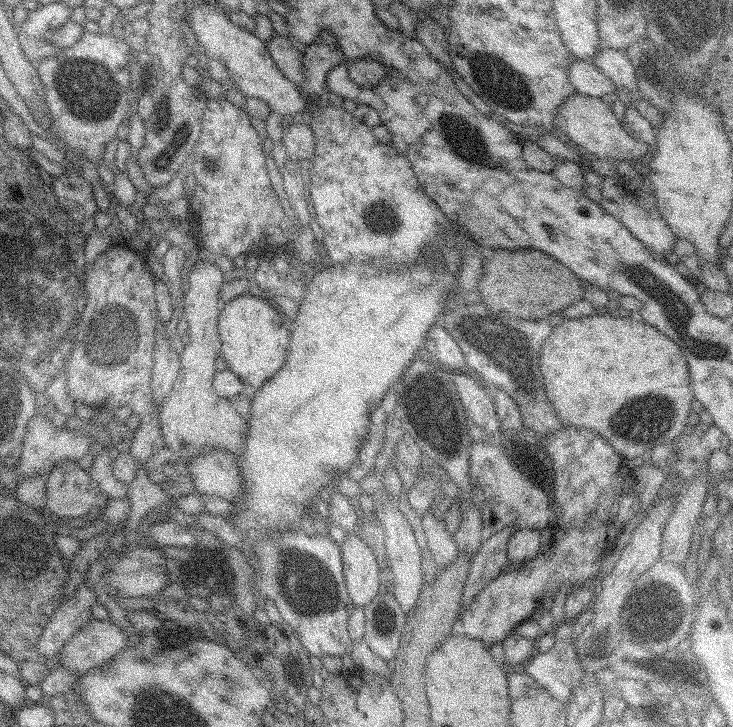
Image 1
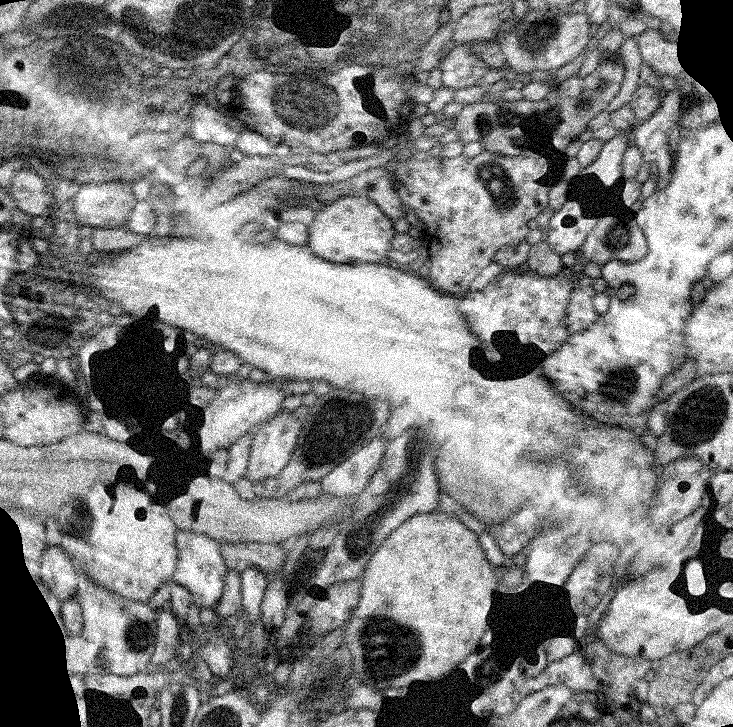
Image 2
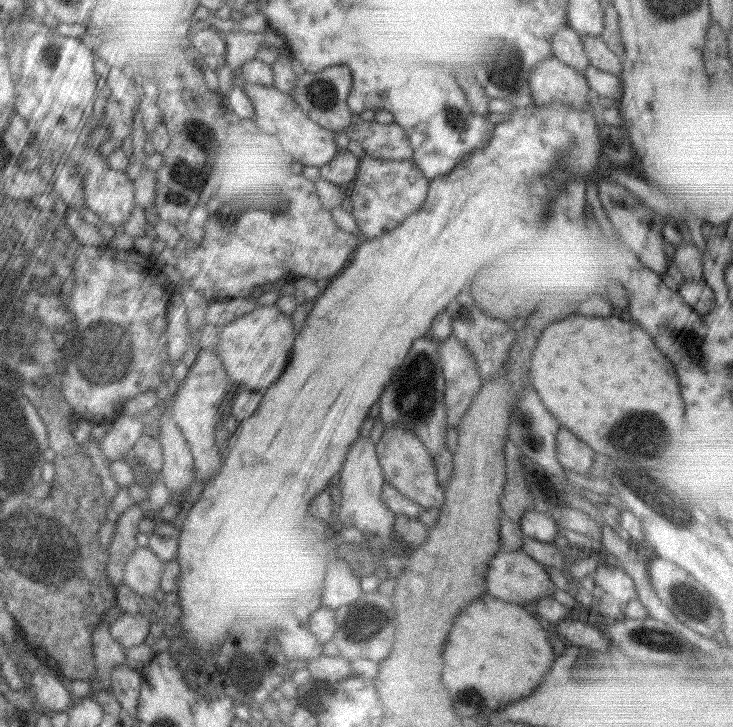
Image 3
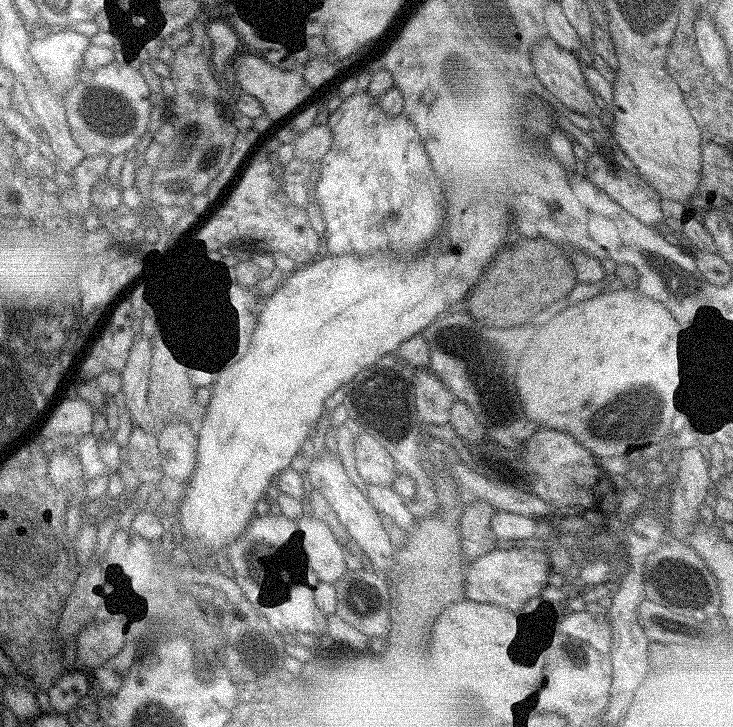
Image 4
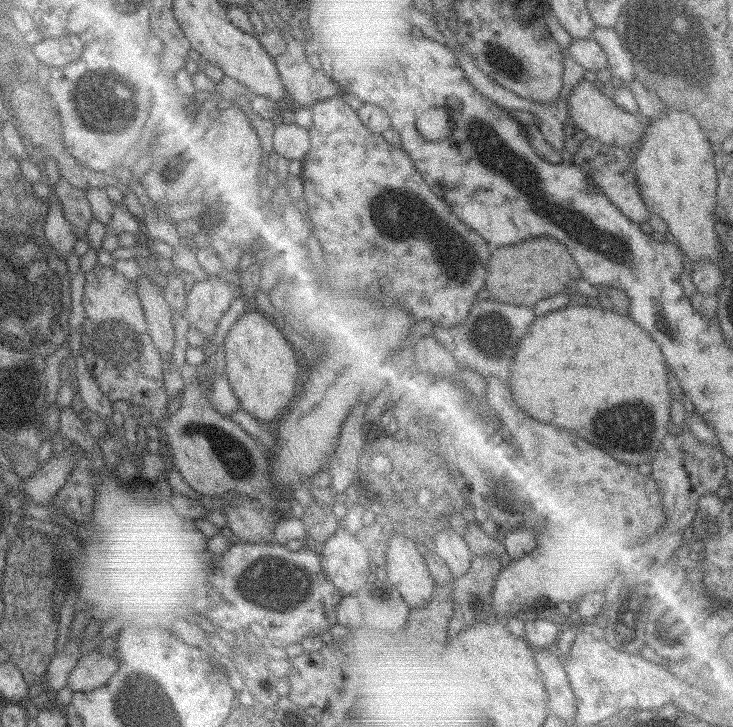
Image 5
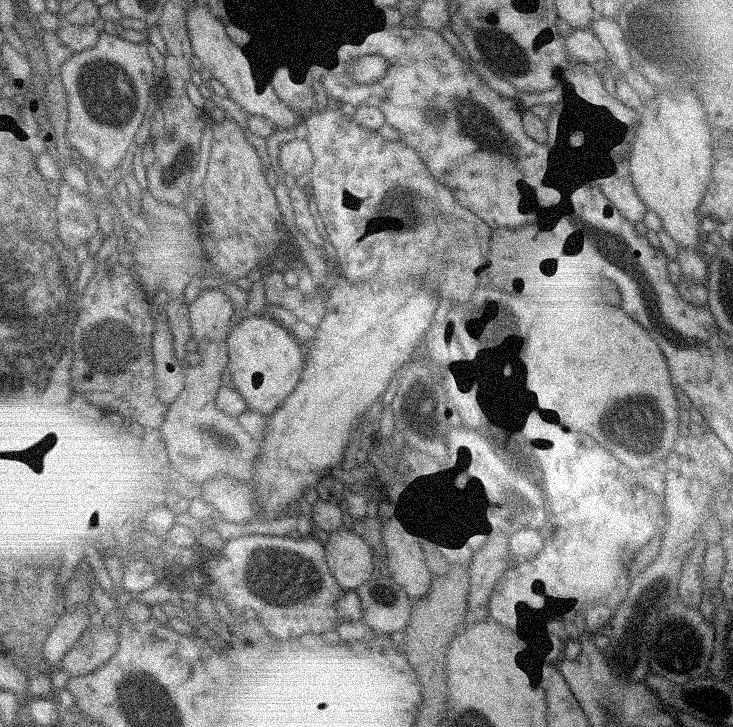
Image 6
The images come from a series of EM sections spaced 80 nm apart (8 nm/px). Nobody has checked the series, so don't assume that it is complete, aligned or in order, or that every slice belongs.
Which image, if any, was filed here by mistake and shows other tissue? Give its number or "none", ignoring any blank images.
none

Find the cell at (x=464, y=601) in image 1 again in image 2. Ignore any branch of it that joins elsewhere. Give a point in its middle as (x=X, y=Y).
(x=269, y=558)

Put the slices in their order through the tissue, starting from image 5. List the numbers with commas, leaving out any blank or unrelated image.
5, 6, 1, 4, 2, 3

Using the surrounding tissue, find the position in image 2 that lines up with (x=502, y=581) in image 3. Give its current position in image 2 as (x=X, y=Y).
(x=195, y=549)

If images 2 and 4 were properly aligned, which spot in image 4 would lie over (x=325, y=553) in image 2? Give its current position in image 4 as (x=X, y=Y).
(x=498, y=448)

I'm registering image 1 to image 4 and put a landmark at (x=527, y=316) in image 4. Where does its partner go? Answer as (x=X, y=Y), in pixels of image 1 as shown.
(x=537, y=317)

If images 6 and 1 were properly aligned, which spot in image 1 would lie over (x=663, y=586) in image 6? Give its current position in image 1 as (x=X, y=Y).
(x=648, y=558)

